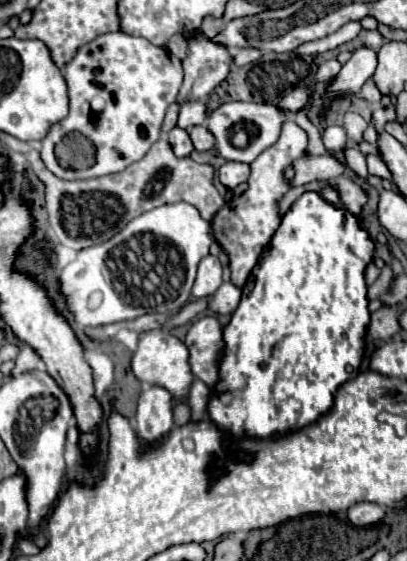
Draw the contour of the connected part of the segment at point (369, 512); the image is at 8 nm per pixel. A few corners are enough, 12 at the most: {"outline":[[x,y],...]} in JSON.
{"outline":[[357,502],[347,510],[355,526],[371,526],[385,516],[373,502]]}

